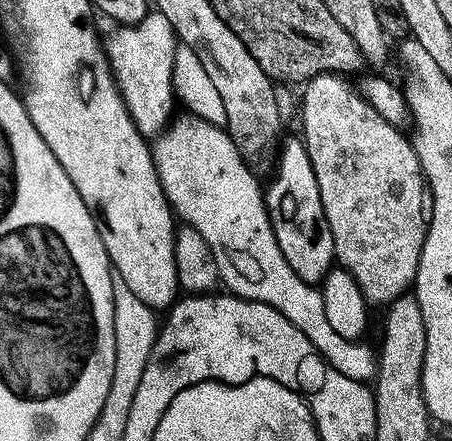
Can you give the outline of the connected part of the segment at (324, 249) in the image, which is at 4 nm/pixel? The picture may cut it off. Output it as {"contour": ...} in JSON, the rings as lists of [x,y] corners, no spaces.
{"contour":[[[294,136],[283,144],[282,151],[278,154],[278,171],[275,172],[270,187],[265,187],[264,197],[276,244],[280,244],[284,260],[288,260],[292,272],[296,272],[300,280],[311,284],[321,283],[336,262],[334,241],[328,228],[328,220],[324,216],[316,172],[312,172],[312,160],[301,137]]]}

